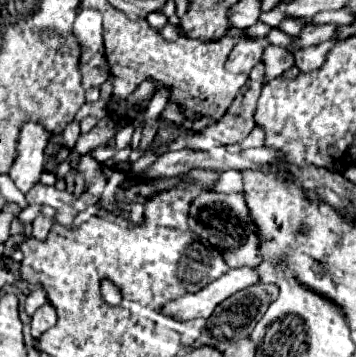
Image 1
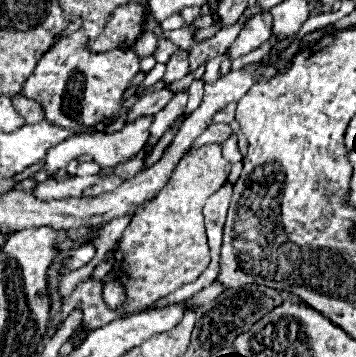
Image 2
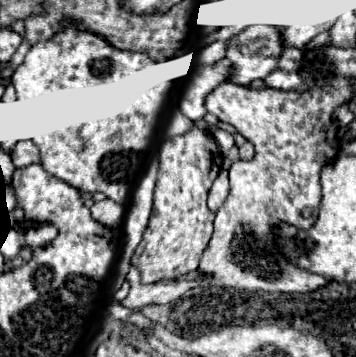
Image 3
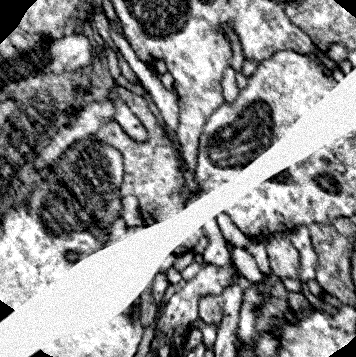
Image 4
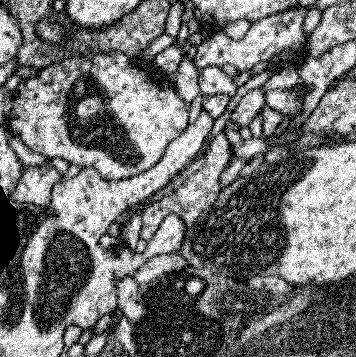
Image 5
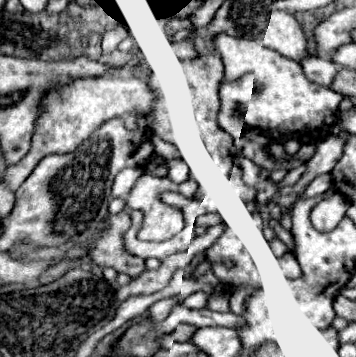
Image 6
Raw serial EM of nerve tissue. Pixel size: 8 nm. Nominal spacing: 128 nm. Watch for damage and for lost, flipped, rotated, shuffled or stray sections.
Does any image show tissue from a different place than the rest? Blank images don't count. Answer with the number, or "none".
6

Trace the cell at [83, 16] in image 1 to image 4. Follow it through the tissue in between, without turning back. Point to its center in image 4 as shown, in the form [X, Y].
[310, 161]

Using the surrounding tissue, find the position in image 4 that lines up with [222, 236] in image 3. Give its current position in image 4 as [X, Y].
[97, 178]

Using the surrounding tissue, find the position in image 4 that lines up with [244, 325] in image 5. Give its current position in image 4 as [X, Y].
[9, 122]

